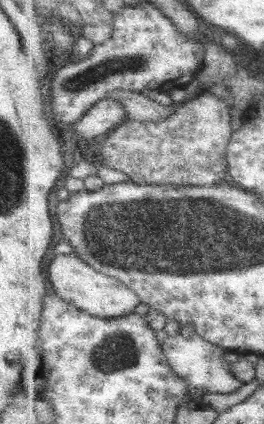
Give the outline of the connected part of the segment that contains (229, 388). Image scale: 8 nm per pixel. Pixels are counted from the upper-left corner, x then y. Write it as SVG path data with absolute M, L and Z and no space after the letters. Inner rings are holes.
M178 333L176 336L170 335L163 344L163 349L169 358L170 366L176 369L182 379L189 383L192 389L202 389L212 393L236 393L246 384L242 379L233 373L233 364L226 361L227 350L215 345L213 341L202 337L196 333L191 338L184 337Z

